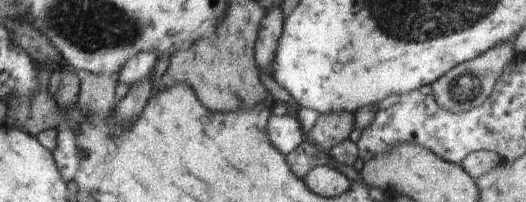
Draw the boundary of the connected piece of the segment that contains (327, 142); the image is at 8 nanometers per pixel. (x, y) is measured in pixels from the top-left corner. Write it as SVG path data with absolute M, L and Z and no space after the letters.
M351 112L318 113L318 118L307 138L319 146L320 150L329 152L349 137L354 129L353 124L354 113Z

